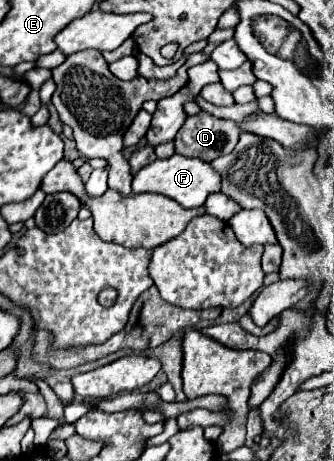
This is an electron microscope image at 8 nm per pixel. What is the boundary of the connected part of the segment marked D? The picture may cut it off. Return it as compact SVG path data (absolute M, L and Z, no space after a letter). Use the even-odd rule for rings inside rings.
M208 112L188 116L180 132L176 134L176 152L182 156L194 156L204 162L212 162L234 150L238 144L240 128L232 120L220 120Z

